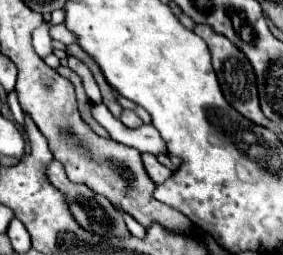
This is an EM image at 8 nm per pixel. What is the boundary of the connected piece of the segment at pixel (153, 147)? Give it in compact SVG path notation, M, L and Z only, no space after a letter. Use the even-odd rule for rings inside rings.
M100 104L100 106L94 106L92 110L92 118L100 124L100 126L104 126L106 130L108 130L108 134L110 134L110 138L112 140L116 140L116 142L120 142L120 144L124 144L124 146L130 146L130 148L136 148L138 152L148 152L148 154L154 154L154 156L158 156L158 154L164 154L164 156L168 156L170 160L172 160L172 164L176 164L176 166L180 166L180 158L176 158L174 154L170 154L168 152L168 148L166 148L166 142L162 140L162 136L158 134L158 130L150 124L150 126L140 126L140 128L136 128L136 130L130 130L130 128L126 128L120 120L116 120L110 112L108 112L108 108L104 106L104 104Z

